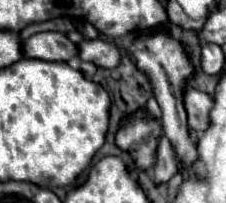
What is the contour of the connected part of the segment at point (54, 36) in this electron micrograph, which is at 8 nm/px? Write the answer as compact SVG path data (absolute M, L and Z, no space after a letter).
M40 32L22 40L22 56L24 58L38 58L38 60L62 60L68 62L76 56L76 44L72 44L60 32Z

